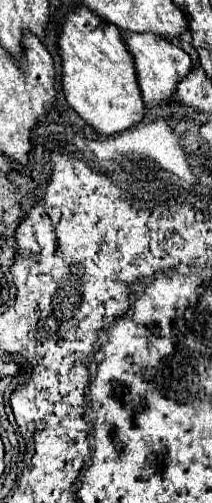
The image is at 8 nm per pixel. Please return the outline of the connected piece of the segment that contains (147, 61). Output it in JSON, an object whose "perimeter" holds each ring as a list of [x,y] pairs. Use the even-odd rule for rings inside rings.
{"perimeter":[[[122,33],[124,45],[128,49],[128,53],[134,57],[134,67],[136,67],[136,79],[138,79],[138,87],[142,93],[142,99],[148,105],[158,105],[166,99],[170,99],[170,95],[176,91],[176,83],[188,75],[188,71],[192,69],[192,61],[190,57],[172,41],[160,37],[160,35],[152,35],[152,33]]]}

